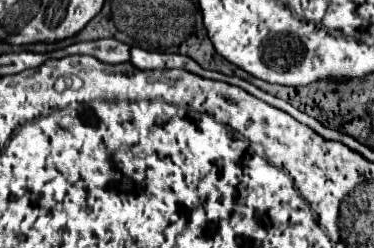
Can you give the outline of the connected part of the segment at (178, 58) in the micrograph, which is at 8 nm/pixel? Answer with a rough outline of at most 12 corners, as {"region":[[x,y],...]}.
{"region":[[131,48],[131,62],[141,70],[185,68],[197,76],[233,82],[245,80],[203,72],[203,68],[181,54],[147,52]]}

